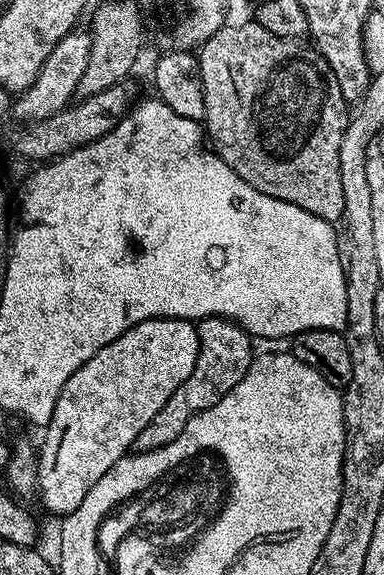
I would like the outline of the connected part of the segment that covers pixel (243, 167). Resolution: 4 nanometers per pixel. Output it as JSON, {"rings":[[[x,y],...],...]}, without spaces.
{"rings":[[[249,19],[242,25],[232,25],[226,23],[221,26],[215,35],[211,35],[207,40],[201,42],[199,46],[199,64],[201,66],[201,82],[203,83],[203,99],[205,100],[205,120],[203,128],[211,142],[212,148],[217,156],[227,163],[255,191],[263,191],[263,195],[271,195],[275,199],[283,199],[283,203],[295,203],[295,207],[303,207],[303,211],[311,211],[319,219],[330,223],[340,222],[343,215],[343,179],[339,179],[339,143],[343,143],[345,128],[349,126],[350,110],[347,108],[347,102],[343,91],[339,87],[339,79],[331,71],[327,59],[317,52],[312,44],[306,45],[300,40],[292,41],[279,35],[271,35],[267,27],[258,25],[256,20]]]}

